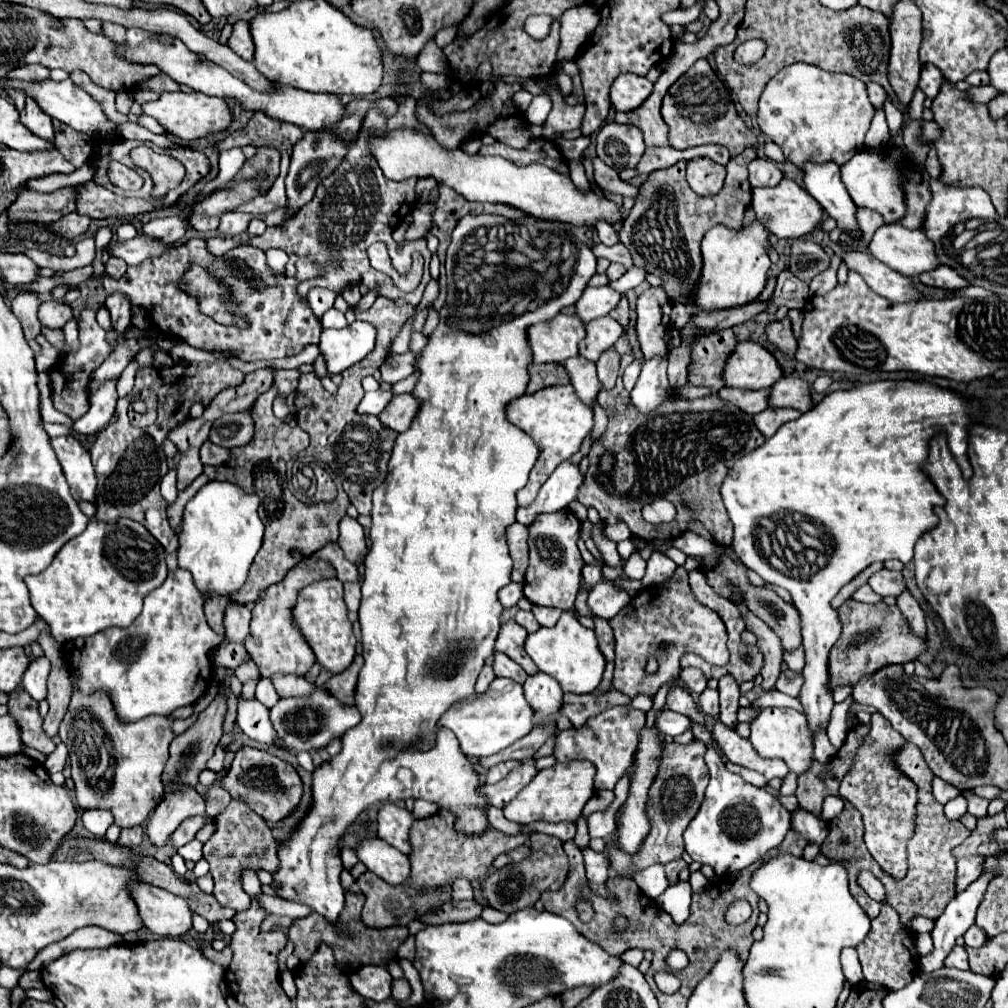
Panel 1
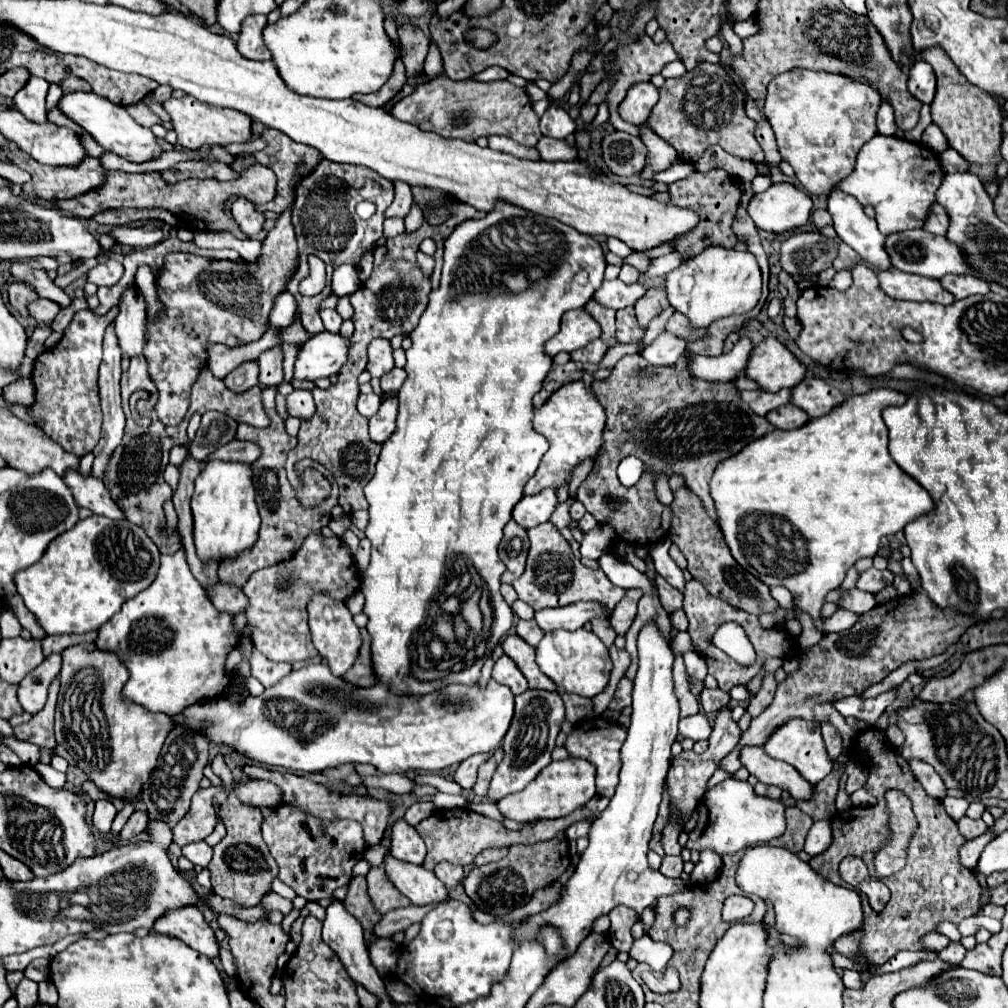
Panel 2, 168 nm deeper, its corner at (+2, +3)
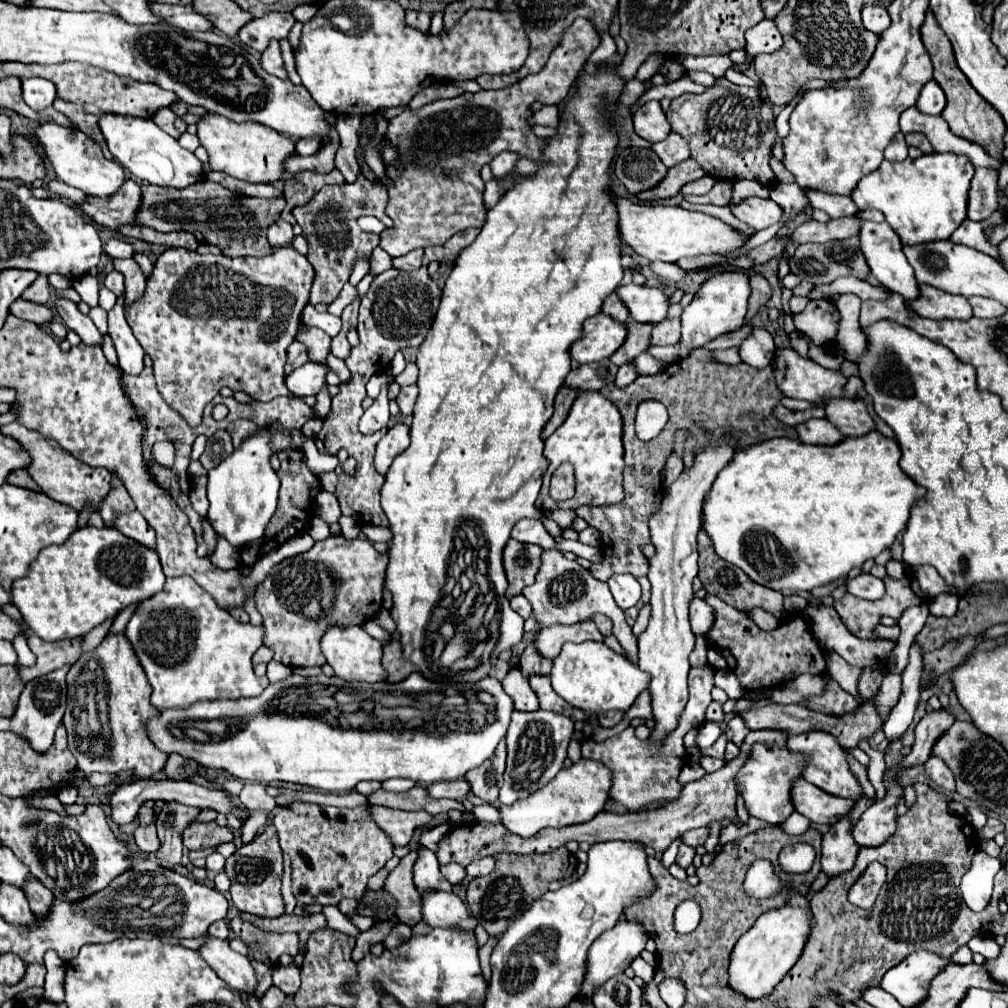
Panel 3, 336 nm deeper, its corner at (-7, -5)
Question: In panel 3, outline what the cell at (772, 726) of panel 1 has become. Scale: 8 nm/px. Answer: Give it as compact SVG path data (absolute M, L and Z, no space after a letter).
M804 732L804 734L790 736L788 738L788 750L792 754L798 754L798 756L806 758L802 776L810 784L818 786L820 790L824 790L828 794L834 794L834 796L840 796L840 798L858 798L862 794L858 778L850 772L840 744L836 744L836 740L832 740L832 736L828 736L828 732Z

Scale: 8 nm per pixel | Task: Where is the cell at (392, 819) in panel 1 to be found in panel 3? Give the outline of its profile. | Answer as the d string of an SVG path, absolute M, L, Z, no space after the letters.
M426 846L418 848L418 860L414 864L414 884L418 886L420 892L452 890L448 880L444 880L444 876L440 874L440 864L436 854Z

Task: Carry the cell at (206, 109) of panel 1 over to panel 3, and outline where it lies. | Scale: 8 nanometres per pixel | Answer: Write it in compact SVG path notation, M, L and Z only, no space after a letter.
M204 114L198 122L198 138L210 156L210 168L226 172L234 178L246 182L274 182L282 178L282 162L286 156L294 154L294 140L278 134L276 130L256 124L244 122L236 124L224 116Z

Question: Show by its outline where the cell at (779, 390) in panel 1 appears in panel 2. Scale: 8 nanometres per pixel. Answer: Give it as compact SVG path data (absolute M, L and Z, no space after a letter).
M807 376L801 384L797 384L791 390L791 404L805 410L811 418L821 418L829 414L845 400L845 394L841 394L837 388L829 386L825 380L815 376Z

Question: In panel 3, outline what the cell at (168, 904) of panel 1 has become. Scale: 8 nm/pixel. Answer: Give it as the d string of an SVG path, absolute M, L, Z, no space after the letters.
M204 934L204 944L198 948L198 954L212 966L212 970L234 990L250 994L256 988L256 976L250 960L234 952L226 940Z

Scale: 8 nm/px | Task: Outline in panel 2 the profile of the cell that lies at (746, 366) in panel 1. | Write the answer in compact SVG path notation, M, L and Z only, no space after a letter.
M765 338L755 346L745 376L755 380L765 392L779 392L781 388L795 388L807 374L807 366L789 352L777 338Z

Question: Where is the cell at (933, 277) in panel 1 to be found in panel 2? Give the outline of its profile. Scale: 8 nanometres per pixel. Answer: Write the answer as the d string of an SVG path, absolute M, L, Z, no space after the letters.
M945 276L945 280L941 284L953 296L957 296L957 300L963 300L973 294L987 294L989 292L987 282L981 278L975 278L975 276Z

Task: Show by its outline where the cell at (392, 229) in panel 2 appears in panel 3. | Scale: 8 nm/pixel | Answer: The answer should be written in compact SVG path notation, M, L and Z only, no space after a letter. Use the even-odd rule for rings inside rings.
M578 18L568 32L564 32L564 38L560 42L560 48L556 48L548 60L546 74L534 74L522 80L522 84L514 84L504 90L482 90L476 94L460 94L456 98L448 100L434 100L418 110L406 108L400 116L392 118L388 124L388 130L384 136L388 136L400 150L400 164L388 166L386 174L394 180L394 186L388 188L390 200L388 200L388 216L394 220L394 226L380 234L380 246L390 256L404 256L410 250L422 246L442 246L446 244L456 232L462 232L470 226L482 228L486 220L486 210L482 202L484 182L480 178L480 168L488 164L496 154L502 150L512 150L522 154L524 158L538 160L542 156L542 150L548 142L548 138L538 138L534 134L534 126L530 124L532 118L532 104L536 100L542 100L546 104L558 104L566 98L570 86L576 82L576 78L582 72L584 62L588 56L598 48L600 40L594 30L594 26L586 18ZM496 128L496 130L492 130ZM440 172L450 172L452 178L446 178Z

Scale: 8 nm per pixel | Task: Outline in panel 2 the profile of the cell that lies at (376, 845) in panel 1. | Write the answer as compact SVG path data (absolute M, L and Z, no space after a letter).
M387 854L385 868L387 868L387 876L391 878L391 882L395 882L395 886L415 906L437 904L449 898L449 892L445 892L445 884L431 870L423 866L403 864L401 860L395 860L391 854Z

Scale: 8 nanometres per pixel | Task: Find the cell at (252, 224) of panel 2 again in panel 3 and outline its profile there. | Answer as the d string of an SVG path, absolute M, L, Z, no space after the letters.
M276 220L268 226L266 236L268 236L268 242L272 244L272 248L274 246L288 246L292 242L292 236L294 236L292 224L288 224L284 220Z

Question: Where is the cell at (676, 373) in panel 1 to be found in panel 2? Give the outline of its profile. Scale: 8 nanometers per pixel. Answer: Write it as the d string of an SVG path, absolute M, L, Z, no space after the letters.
M675 312L675 314L667 320L665 330L667 330L667 332L673 332L673 334L681 334L681 336L685 336L685 338L687 338L687 342L697 340L699 336L703 336L703 334L705 334L705 330L703 330L703 328L701 328L701 330L691 330L691 328L689 328L687 318L685 318L681 312Z

